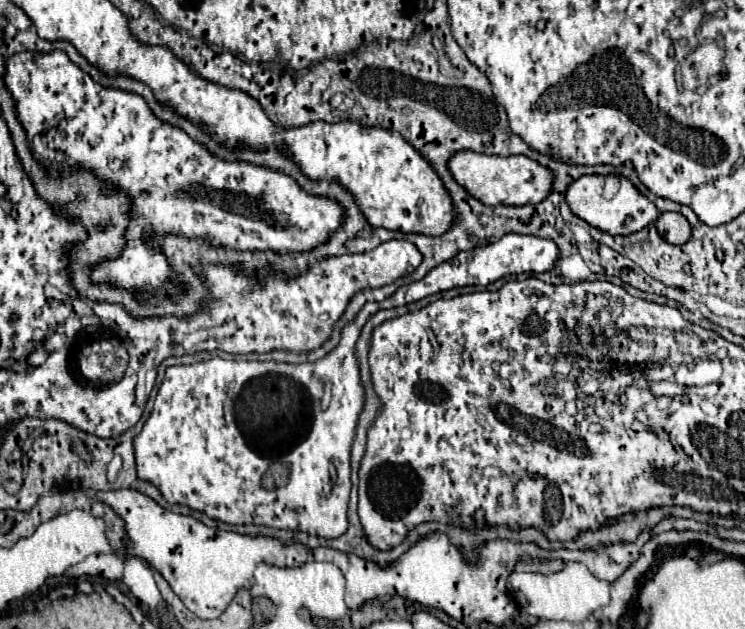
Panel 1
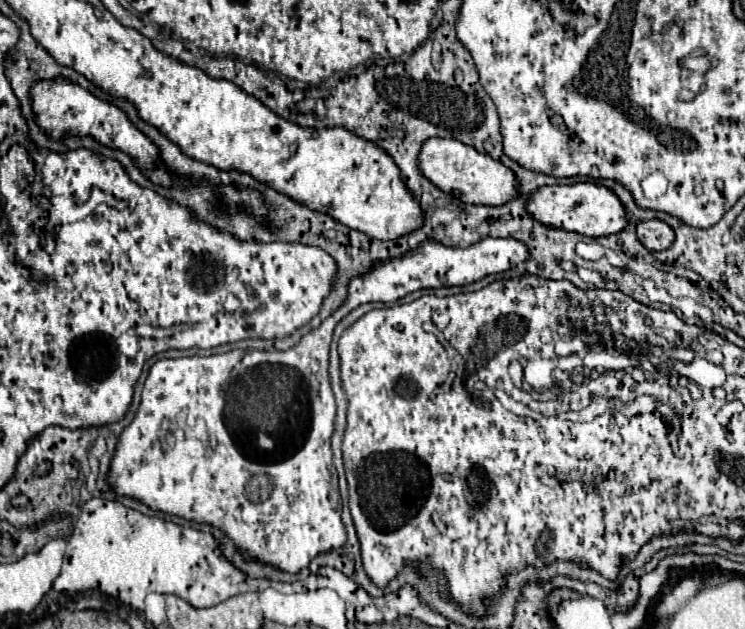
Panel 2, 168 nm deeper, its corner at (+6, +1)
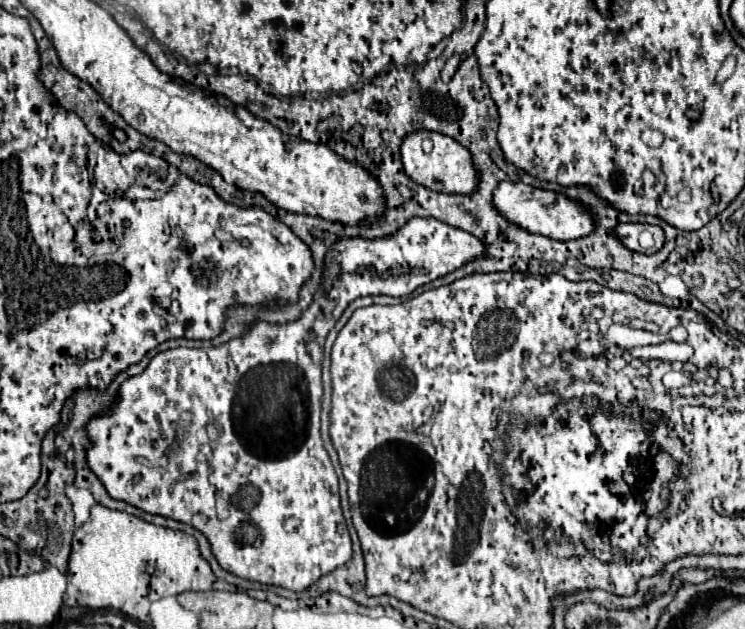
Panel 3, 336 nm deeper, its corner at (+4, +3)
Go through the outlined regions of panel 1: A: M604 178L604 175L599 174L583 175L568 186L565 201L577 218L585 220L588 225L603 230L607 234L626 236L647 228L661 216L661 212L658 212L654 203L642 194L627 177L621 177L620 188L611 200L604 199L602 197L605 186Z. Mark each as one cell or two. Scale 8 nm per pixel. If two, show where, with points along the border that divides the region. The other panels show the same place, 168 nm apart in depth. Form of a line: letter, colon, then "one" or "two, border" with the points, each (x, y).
A: one

